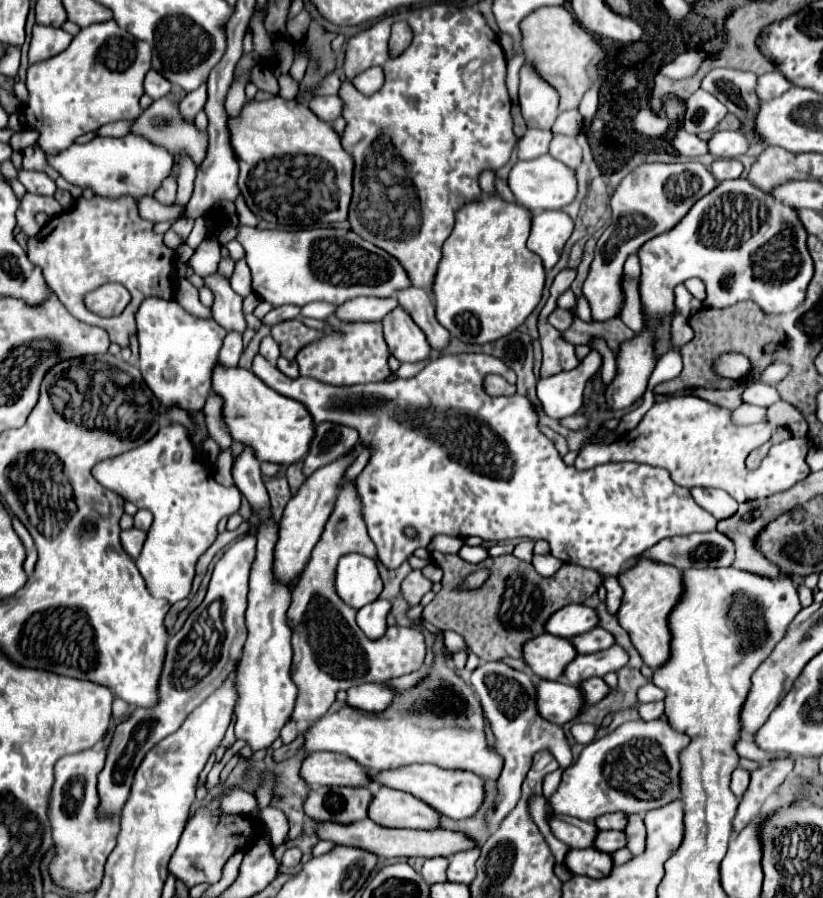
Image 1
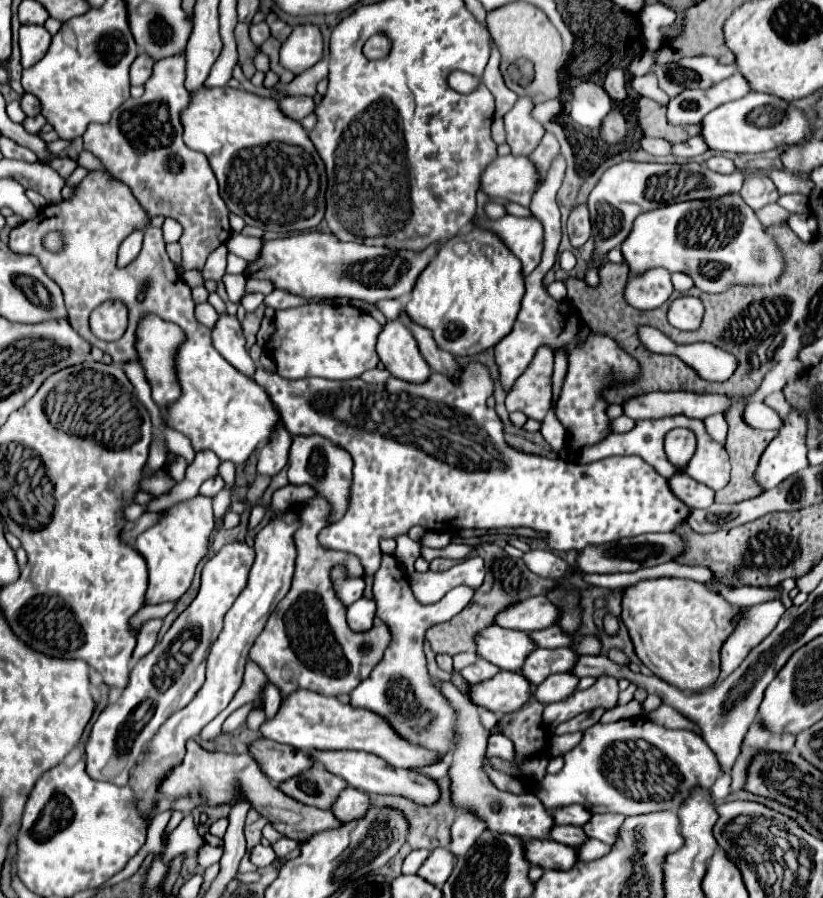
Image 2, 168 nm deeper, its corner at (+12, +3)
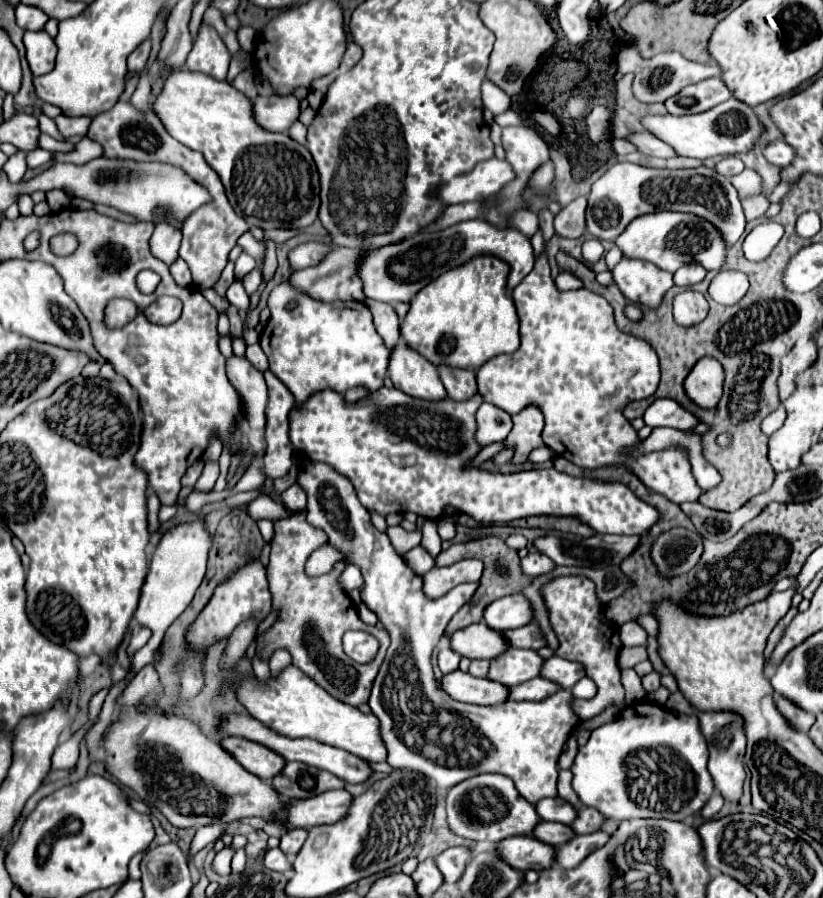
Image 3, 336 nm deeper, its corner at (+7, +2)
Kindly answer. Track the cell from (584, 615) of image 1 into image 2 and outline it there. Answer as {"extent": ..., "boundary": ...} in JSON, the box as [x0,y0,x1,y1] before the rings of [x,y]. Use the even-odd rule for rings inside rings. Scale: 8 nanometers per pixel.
{"extent":[495,595,559,631],"boundary":[[[539,595],[531,599],[523,599],[523,603],[513,603],[507,607],[507,611],[501,611],[495,617],[495,625],[505,627],[505,629],[517,629],[517,631],[539,631],[547,629],[553,623],[557,623],[559,611],[555,605]]]}

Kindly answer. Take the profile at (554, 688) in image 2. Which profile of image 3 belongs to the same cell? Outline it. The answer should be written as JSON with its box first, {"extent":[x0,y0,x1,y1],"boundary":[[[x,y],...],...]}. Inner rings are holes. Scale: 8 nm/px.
{"extent":[510,676,562,700],"boundary":[[[540,676],[536,680],[528,680],[528,682],[518,684],[516,688],[512,688],[510,700],[544,700],[544,698],[556,694],[558,690],[562,690],[560,684]]]}

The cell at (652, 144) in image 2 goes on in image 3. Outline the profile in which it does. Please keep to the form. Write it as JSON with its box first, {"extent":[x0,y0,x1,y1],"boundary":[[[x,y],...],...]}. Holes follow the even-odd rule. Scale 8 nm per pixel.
{"extent":[612,138,638,156],"boundary":[[[614,138],[614,140],[612,140],[612,150],[614,150],[618,156],[626,156],[626,154],[630,154],[630,152],[638,152],[638,148],[636,148],[632,142],[628,142],[626,138]]]}

